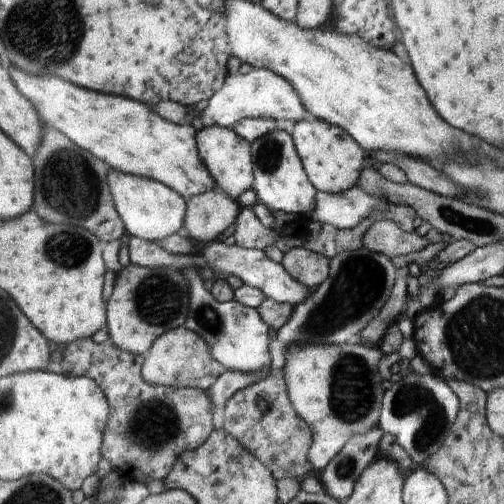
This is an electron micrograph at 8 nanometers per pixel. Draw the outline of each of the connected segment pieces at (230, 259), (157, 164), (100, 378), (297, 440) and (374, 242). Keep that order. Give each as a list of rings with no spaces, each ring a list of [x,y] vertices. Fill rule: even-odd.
[[[212,241],[210,244],[199,247],[195,251],[196,254],[201,254],[203,258],[212,266],[213,272],[216,277],[236,276],[240,278],[244,284],[257,288],[274,302],[297,305],[309,296],[309,289],[307,286],[300,284],[298,280],[294,280],[284,267],[282,263],[276,263],[270,260],[266,253],[260,249],[242,248],[238,245],[228,245],[224,241]]]
[[[9,66],[14,84],[36,106],[50,129],[65,133],[74,144],[106,161],[114,170],[156,180],[185,200],[216,188],[214,178],[198,154],[196,133],[191,124],[174,124],[141,101],[78,88],[58,76],[38,76]]]
[[[90,339],[76,340],[67,344],[64,351],[60,352],[60,374],[71,377],[88,377],[98,383],[98,388],[106,396],[108,402],[108,422],[102,430],[102,458],[112,464],[112,470],[120,472],[128,482],[135,481],[147,484],[152,480],[164,480],[178,456],[184,451],[193,451],[202,446],[206,438],[215,429],[214,404],[206,391],[192,387],[166,388],[156,386],[144,379],[141,372],[144,366],[144,356],[126,352],[110,340],[98,344]]]
[[[268,375],[233,394],[224,404],[223,429],[272,472],[275,480],[299,479],[313,469],[308,460],[312,444],[310,426],[292,408],[285,376]]]
[[[376,221],[364,234],[363,246],[389,259],[410,252],[418,252],[427,246],[426,238],[414,231],[402,230],[396,222]]]

